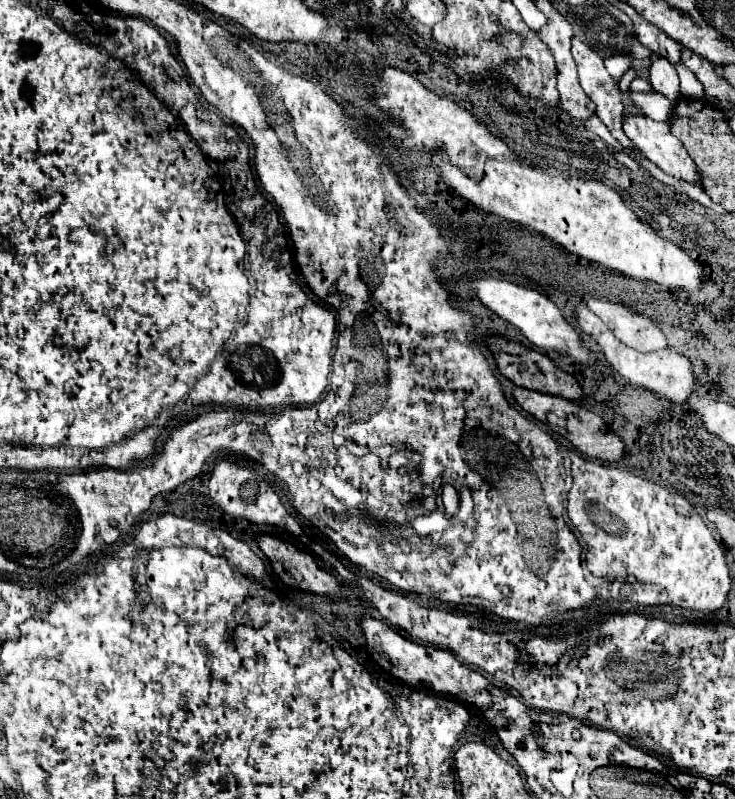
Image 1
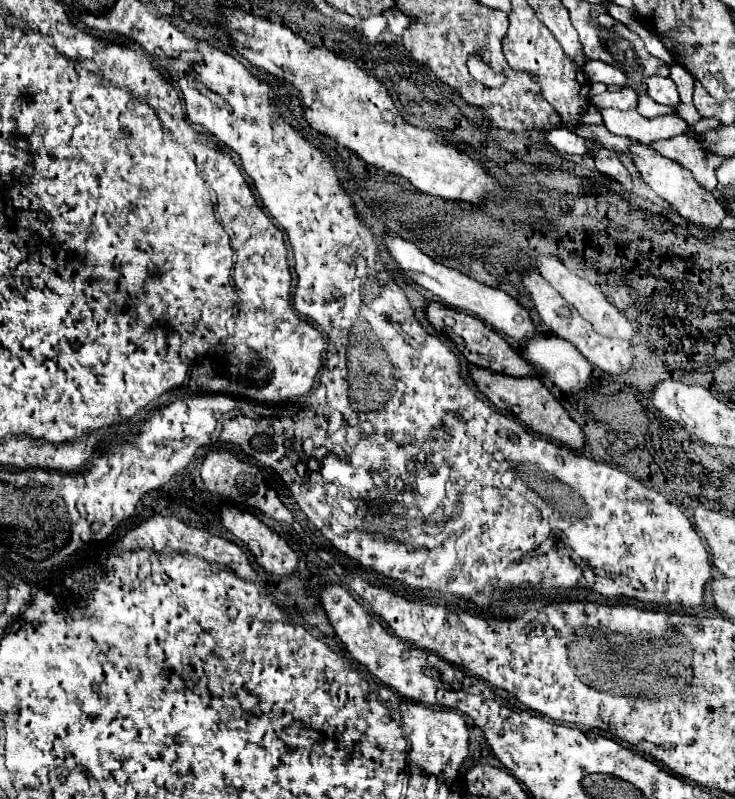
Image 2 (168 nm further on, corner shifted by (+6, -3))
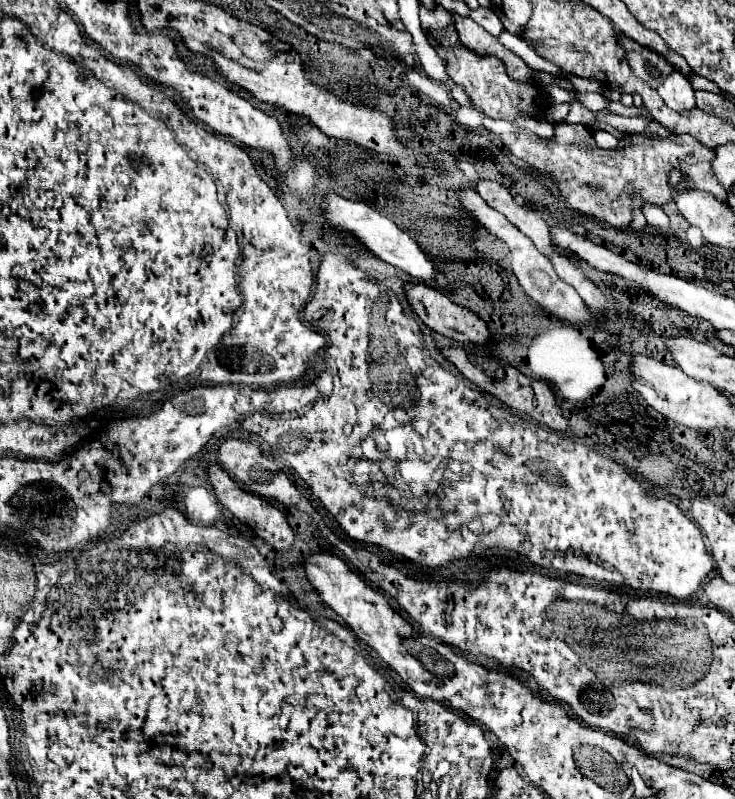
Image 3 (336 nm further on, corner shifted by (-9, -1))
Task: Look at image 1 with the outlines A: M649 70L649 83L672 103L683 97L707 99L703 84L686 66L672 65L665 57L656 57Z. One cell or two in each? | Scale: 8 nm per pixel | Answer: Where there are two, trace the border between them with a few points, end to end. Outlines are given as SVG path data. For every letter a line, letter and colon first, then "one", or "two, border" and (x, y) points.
A: two, border (675, 65), (674, 69), (677, 72), (680, 93), (683, 96)

